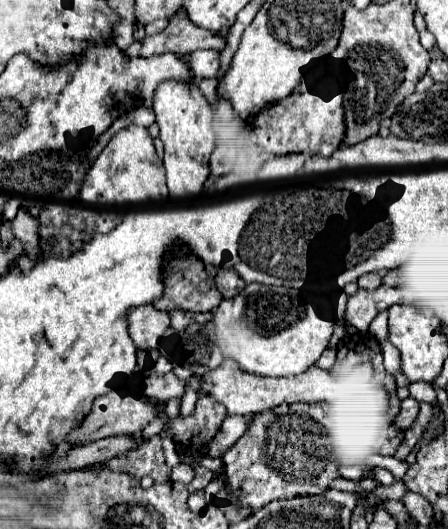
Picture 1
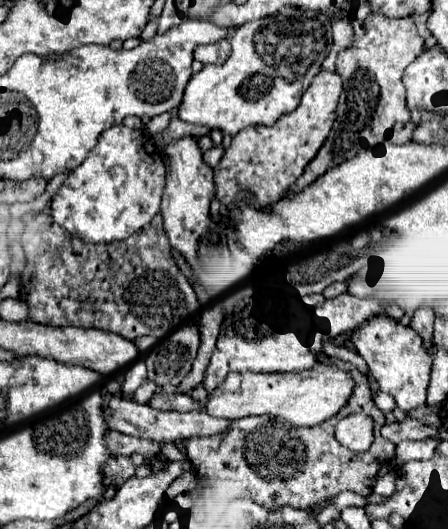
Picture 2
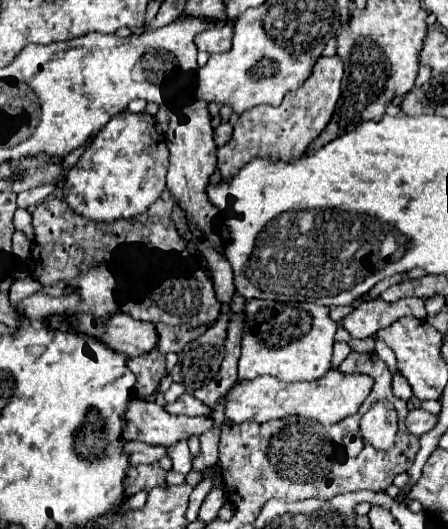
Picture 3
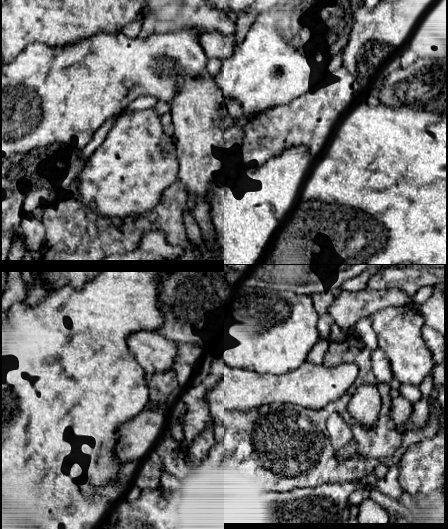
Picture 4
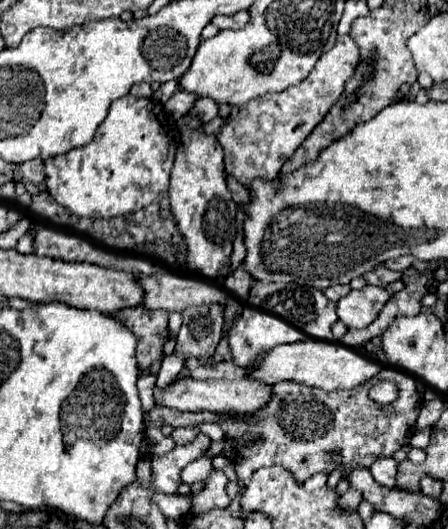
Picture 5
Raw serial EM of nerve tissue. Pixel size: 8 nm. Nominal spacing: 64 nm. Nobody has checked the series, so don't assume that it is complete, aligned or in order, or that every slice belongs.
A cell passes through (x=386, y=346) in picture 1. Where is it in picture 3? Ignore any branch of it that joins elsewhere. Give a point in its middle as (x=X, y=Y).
(x=400, y=389)

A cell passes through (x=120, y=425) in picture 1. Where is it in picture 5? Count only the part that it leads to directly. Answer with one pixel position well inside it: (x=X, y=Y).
(x=188, y=395)

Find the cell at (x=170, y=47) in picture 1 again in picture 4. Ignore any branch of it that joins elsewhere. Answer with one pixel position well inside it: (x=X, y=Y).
(x=197, y=14)

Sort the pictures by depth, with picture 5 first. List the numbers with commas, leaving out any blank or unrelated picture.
5, 2, 3, 4, 1

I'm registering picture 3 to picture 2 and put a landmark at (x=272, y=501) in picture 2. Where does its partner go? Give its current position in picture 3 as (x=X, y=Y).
(x=301, y=500)

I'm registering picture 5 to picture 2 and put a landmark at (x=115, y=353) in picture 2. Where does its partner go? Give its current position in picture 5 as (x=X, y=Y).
(x=130, y=293)

